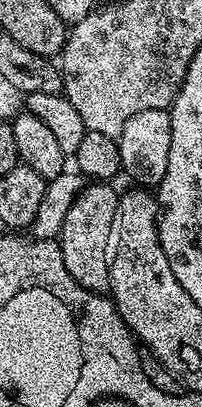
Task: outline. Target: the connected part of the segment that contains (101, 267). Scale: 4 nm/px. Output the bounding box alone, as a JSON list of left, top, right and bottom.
[58,181,120,293]

